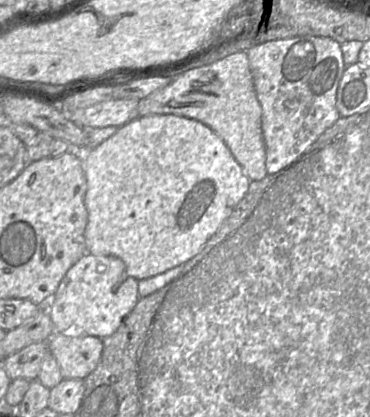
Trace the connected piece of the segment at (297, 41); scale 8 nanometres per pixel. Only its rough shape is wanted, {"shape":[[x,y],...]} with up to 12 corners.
{"shape":[[295,36],[247,51],[267,174],[338,118],[341,44]]}

